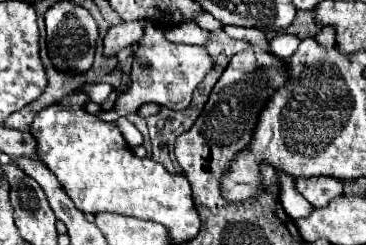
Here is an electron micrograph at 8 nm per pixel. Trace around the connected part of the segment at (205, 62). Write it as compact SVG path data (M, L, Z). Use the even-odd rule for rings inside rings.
M145 20L145 32L139 40L139 48L133 52L131 62L131 88L121 94L109 112L101 112L99 120L103 122L117 122L123 116L133 114L143 104L155 102L167 106L171 110L185 110L191 102L191 94L195 86L211 72L213 63L207 56L203 46L187 46L187 44L173 44L165 38L163 28Z

